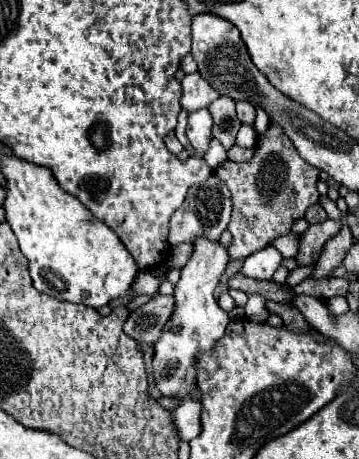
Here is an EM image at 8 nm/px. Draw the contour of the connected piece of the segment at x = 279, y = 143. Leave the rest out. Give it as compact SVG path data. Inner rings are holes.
M269 125L267 131L257 137L251 161L225 161L215 169L215 175L227 185L233 199L233 215L229 223L233 235L229 247L231 259L245 259L267 247L273 239L287 235L293 223L305 215L307 207L319 201L319 171L299 157L299 151L287 141L287 135L279 133L275 125Z

